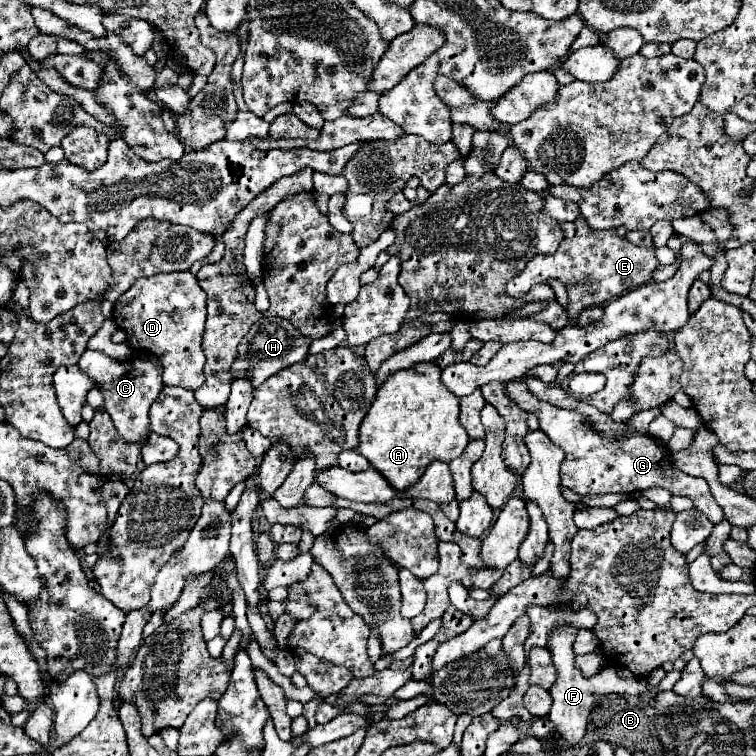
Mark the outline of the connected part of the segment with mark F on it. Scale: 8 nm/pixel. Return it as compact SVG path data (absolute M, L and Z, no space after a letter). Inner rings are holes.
M563 626L563 628L555 628L549 636L547 648L551 652L553 664L557 668L557 680L553 684L553 688L549 690L553 696L553 706L549 712L549 720L553 722L555 730L559 732L559 736L563 738L563 742L567 746L575 746L577 742L581 742L581 738L587 732L587 720L591 710L595 708L595 700L607 694L645 694L647 692L647 680L645 678L619 678L613 666L607 666L590 679L585 678L573 664L575 660L575 652L573 652L573 640L575 640L577 628L573 626Z

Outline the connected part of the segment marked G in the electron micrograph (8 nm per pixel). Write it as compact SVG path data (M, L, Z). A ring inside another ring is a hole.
M521 380L507 382L505 390L509 398L513 398L523 410L539 414L541 430L551 438L553 444L557 444L565 452L565 460L561 464L561 486L577 492L579 496L599 496L611 492L635 494L653 486L661 486L675 496L691 498L693 506L701 510L711 522L723 520L723 510L715 502L709 484L703 478L693 478L681 472L677 466L673 466L671 452L665 442L655 440L649 434L637 432L631 422L625 424L629 436L617 434L615 438L609 438L607 434L599 432L593 424L589 424L579 410L565 410L537 400L533 394L529 394Z

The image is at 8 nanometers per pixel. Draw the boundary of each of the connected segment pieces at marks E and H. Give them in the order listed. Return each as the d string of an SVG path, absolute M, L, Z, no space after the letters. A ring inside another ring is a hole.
M583 216L575 220L575 228L575 236L563 238L555 254L535 256L519 276L507 282L507 294L511 298L523 298L533 284L545 284L557 278L565 284L569 294L567 314L571 320L577 320L581 310L591 306L605 306L615 296L647 284L653 270L659 266L655 258L655 248L635 246L627 238L619 238L615 230L591 230Z
M263 316L253 324L253 330L249 330L249 334L239 344L239 358L233 362L231 376L233 376L233 380L247 376L253 380L253 386L257 388L263 380L273 376L275 372L279 372L291 364L303 362L309 354L311 342L313 342L313 338L305 338L295 326L291 326L289 320Z

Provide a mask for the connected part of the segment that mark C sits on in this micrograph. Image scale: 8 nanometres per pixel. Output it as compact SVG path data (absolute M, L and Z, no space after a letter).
M85 350L77 366L95 380L95 386L101 390L105 398L105 410L113 418L113 424L125 442L141 444L151 434L149 426L149 408L153 400L159 396L163 388L161 380L161 362L153 358L129 358L129 360L113 360L97 350Z

